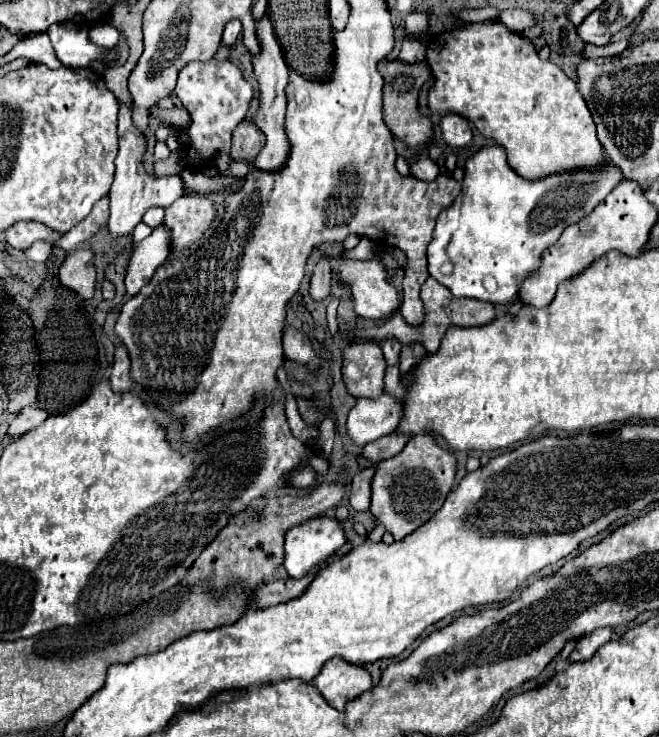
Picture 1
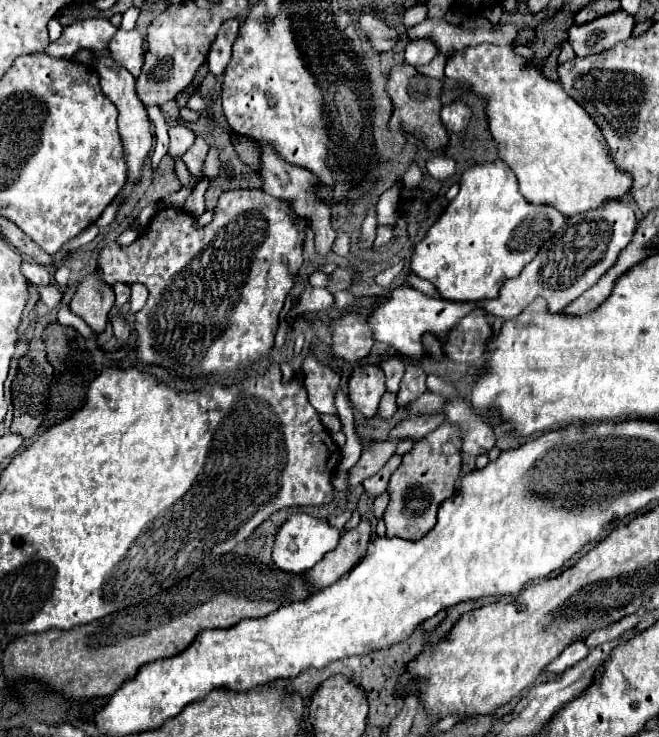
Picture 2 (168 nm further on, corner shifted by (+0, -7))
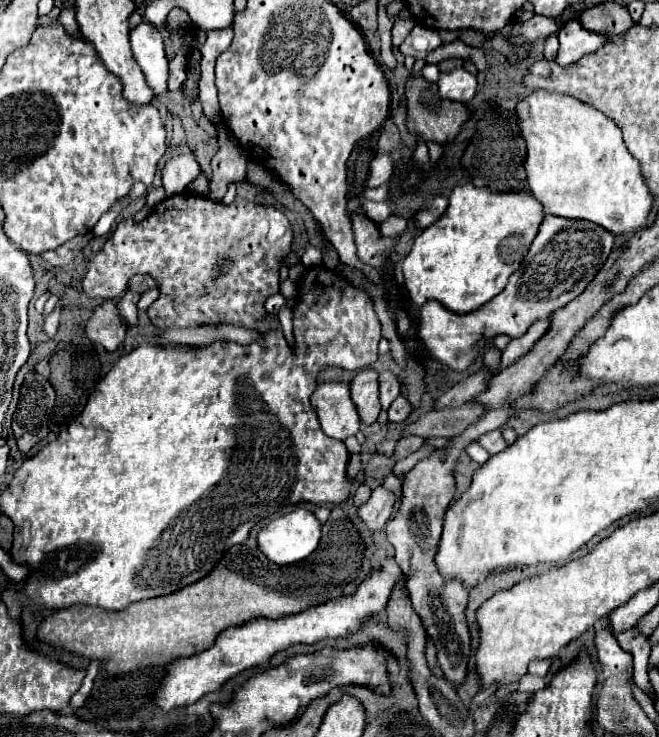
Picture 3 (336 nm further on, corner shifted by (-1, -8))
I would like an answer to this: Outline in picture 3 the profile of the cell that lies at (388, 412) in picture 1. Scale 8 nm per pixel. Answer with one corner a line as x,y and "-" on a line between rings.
547,318
541,320
541,322
535,322
521,338
513,338
507,348
501,352
501,362
499,362
499,368
493,370
493,374
497,374
497,370
501,368
507,368
509,364
513,364
517,358
521,358
523,354
529,352
529,346
533,346
533,342
537,342
537,338
541,338
541,334
545,332
545,326
549,326

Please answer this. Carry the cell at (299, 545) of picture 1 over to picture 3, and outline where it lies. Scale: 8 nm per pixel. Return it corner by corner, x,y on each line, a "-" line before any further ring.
297,508
261,528
259,550
275,564
295,564
311,556
321,542
321,522
313,512

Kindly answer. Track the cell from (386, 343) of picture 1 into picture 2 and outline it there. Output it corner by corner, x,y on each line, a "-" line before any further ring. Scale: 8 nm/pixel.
386,359
380,363
384,375
386,375
386,391
388,393
398,393
398,385
404,377
404,361
402,359

